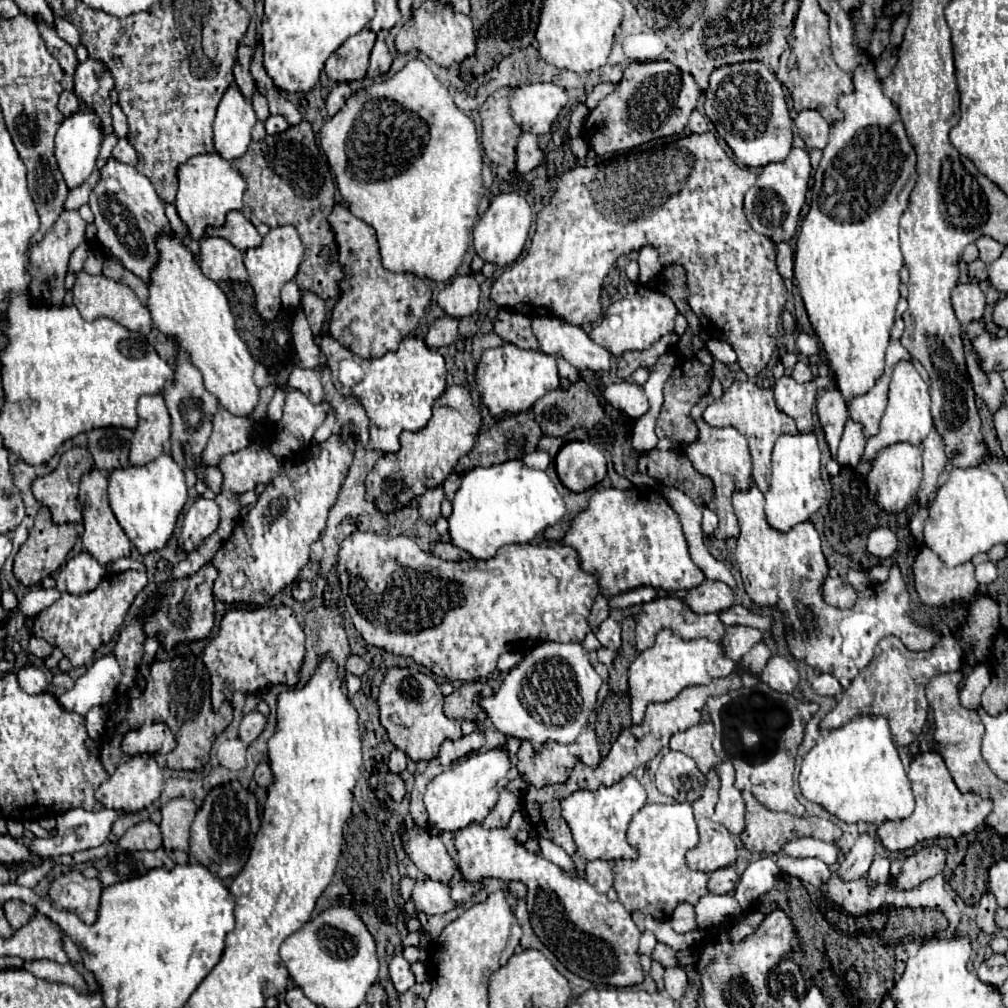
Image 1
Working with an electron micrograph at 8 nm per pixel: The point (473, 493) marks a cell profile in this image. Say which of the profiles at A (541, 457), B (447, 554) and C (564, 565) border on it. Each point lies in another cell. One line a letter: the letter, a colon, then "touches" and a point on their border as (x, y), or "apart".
A: touches (529, 467)
B: touches (461, 548)
C: touches (502, 546)

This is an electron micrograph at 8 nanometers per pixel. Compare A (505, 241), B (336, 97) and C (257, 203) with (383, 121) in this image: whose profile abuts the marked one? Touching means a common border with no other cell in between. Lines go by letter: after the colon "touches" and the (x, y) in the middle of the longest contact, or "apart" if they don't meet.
A: touches (472, 232)
B: touches (342, 108)
C: touches (325, 159)

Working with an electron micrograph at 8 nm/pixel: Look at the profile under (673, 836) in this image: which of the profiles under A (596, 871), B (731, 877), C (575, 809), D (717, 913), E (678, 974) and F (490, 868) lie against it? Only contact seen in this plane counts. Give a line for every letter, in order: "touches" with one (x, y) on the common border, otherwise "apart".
A: touches (612, 874)
B: touches (707, 883)
C: touches (627, 839)
D: touches (700, 898)
E: apart
F: touches (623, 906)

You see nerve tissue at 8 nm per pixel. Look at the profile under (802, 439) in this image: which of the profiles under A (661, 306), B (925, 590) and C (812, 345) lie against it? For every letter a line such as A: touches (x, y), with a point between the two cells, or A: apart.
A: apart
B: apart
C: apart

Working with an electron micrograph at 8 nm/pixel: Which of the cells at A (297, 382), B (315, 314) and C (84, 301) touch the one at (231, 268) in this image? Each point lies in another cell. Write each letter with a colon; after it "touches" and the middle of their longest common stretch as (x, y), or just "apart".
A: apart
B: apart
C: apart

